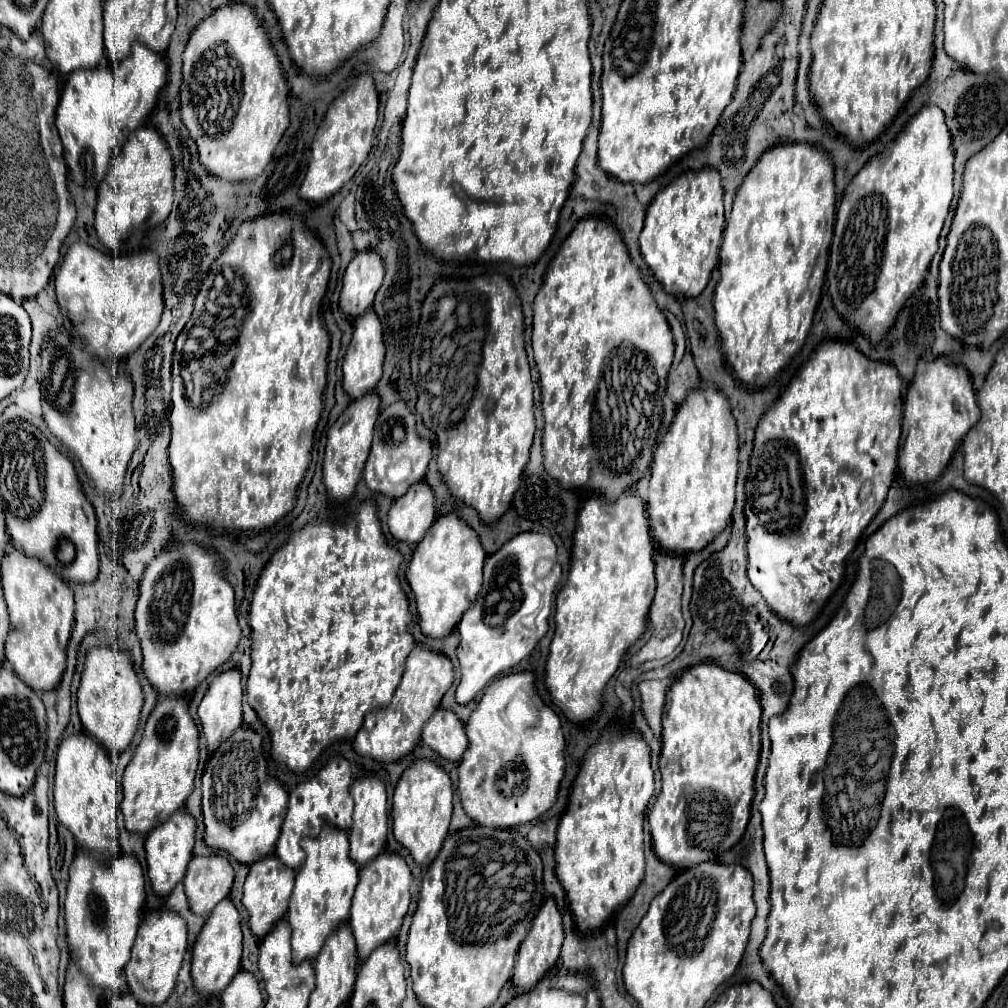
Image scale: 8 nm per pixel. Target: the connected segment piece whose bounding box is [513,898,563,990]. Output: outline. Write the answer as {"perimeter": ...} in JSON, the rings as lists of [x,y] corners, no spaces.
{"perimeter":[[[549,898],[539,908],[527,938],[523,940],[523,946],[519,946],[519,958],[517,958],[515,974],[513,974],[515,986],[521,990],[531,990],[549,970],[553,970],[561,952],[561,944],[563,944],[563,918],[561,918],[561,912],[557,910],[555,900]]]}

